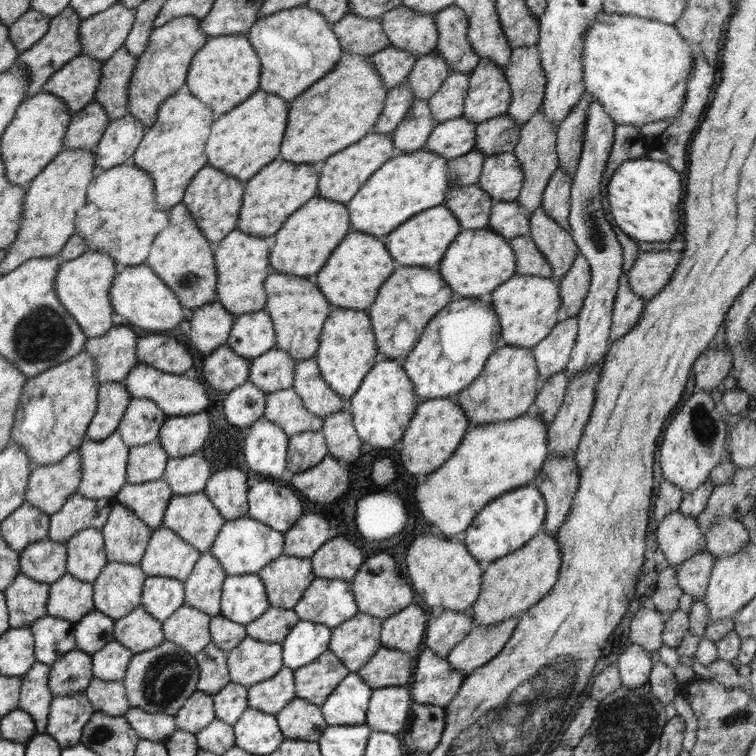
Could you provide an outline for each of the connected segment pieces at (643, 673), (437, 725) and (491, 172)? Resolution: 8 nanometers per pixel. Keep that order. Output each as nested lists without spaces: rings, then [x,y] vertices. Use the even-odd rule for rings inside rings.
[[[633,643],[617,660],[622,686],[640,688],[650,676],[652,670],[651,655],[643,646]]]
[[[413,702],[410,705],[410,723],[412,726],[406,735],[409,750],[432,752],[442,738],[446,711],[441,706]]]
[[[502,152],[484,159],[482,172],[476,183],[486,194],[491,196],[494,202],[514,201],[520,194],[523,180],[524,175],[517,156],[513,152]]]

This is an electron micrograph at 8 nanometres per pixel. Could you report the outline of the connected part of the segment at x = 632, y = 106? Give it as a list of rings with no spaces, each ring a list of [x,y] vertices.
[[[604,11],[596,15],[594,24],[584,36],[582,68],[585,92],[592,95],[615,123],[630,123],[636,127],[659,120],[671,121],[678,116],[684,98],[686,83],[693,69],[694,56],[689,43],[680,36],[673,25],[646,20],[631,14],[608,14]]]

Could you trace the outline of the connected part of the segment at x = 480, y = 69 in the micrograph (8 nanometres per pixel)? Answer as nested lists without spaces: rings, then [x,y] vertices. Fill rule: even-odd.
[[[482,58],[469,73],[469,87],[464,102],[463,118],[481,123],[504,115],[512,102],[512,91],[504,68],[490,59]]]

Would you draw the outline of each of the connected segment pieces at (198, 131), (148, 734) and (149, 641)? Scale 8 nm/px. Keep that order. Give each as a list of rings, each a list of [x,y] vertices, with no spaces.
[[[183,89],[160,104],[156,122],[144,133],[131,161],[152,177],[156,208],[169,211],[180,203],[194,175],[207,165],[205,144],[213,122],[212,109]]]
[[[130,707],[123,716],[140,739],[164,742],[177,730],[175,716],[172,715],[154,714]]]
[[[141,604],[126,616],[116,619],[114,621],[114,630],[114,639],[122,644],[122,646],[128,647],[134,653],[156,648],[165,640],[161,621],[150,616],[150,613],[146,612],[146,609]]]

